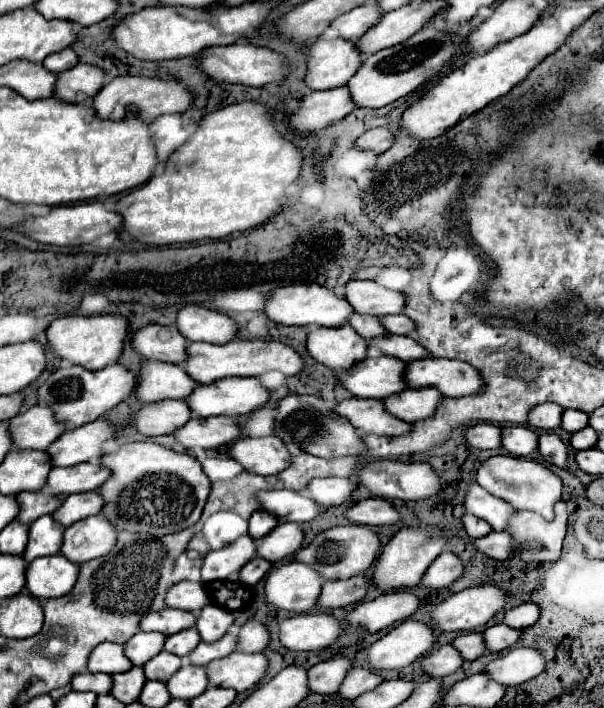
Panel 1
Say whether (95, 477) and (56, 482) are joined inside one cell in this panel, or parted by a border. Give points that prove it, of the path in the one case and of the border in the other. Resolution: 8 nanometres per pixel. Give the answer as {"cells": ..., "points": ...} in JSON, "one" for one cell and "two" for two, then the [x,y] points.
{"cells":"one","points":[[75,479]]}

